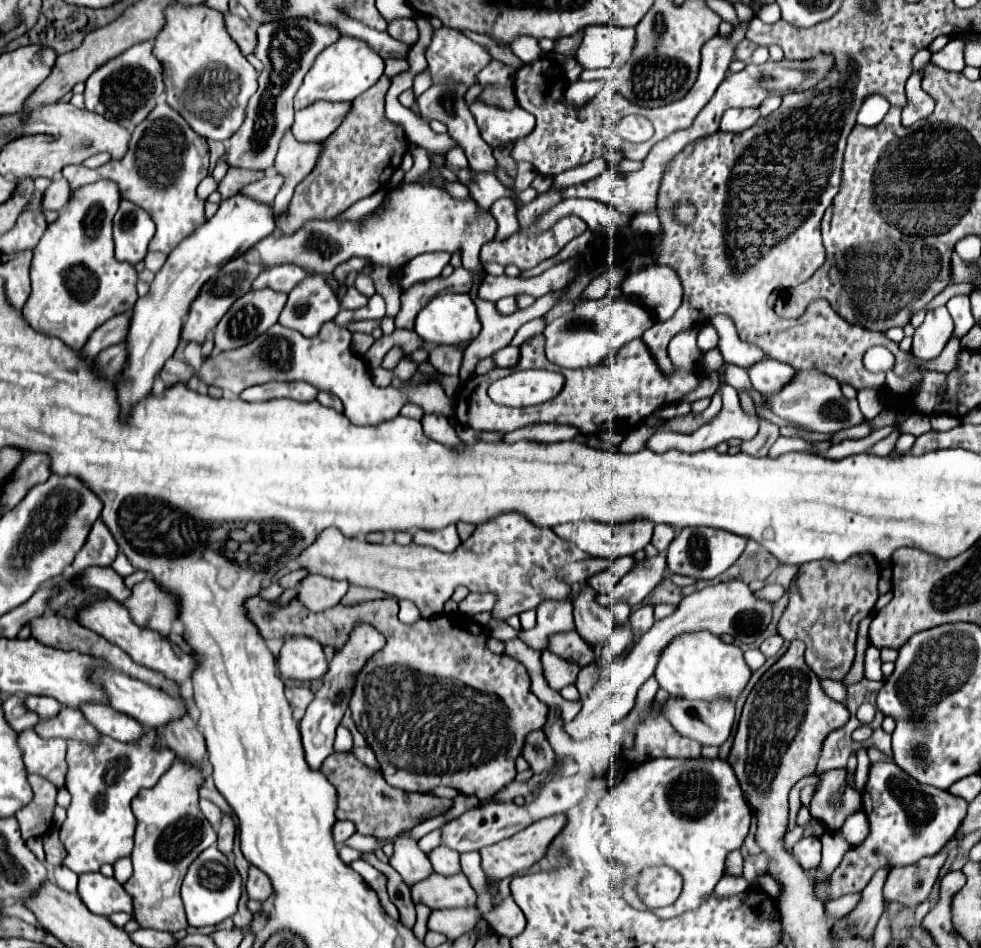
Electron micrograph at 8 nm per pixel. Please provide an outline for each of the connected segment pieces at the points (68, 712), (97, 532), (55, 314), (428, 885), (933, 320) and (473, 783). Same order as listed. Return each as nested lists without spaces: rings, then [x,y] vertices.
[[[61,708],[57,716],[39,720],[33,728],[41,738],[63,738],[63,740],[81,740],[95,748],[101,742],[101,732],[87,722],[81,710]]]
[[[99,518],[85,542],[85,546],[75,556],[71,568],[73,572],[81,572],[89,566],[111,566],[111,562],[117,556],[117,542],[113,540],[113,534],[105,526],[105,522]]]
[[[99,180],[71,192],[67,208],[47,226],[33,250],[33,292],[23,306],[23,318],[37,332],[61,338],[71,350],[81,350],[91,332],[109,318],[129,312],[137,300],[137,272],[113,254],[113,216],[121,194],[113,180]]]
[[[463,872],[455,876],[431,874],[429,878],[411,886],[413,902],[423,902],[437,908],[467,908],[477,904],[477,892]]]
[[[939,306],[927,312],[925,322],[919,328],[915,328],[911,350],[921,360],[937,358],[951,340],[951,336],[953,336],[953,318],[945,306]]]
[[[253,596],[245,600],[245,610],[247,618],[269,644],[277,644],[285,636],[303,634],[337,650],[345,644],[349,630],[357,620],[369,622],[385,634],[387,646],[373,654],[371,662],[365,664],[361,678],[357,678],[349,708],[359,732],[365,736],[381,764],[383,778],[395,788],[427,792],[435,786],[451,786],[461,794],[477,796],[479,800],[491,798],[515,780],[515,760],[523,754],[527,734],[541,730],[547,720],[549,708],[531,692],[527,668],[507,654],[493,654],[487,648],[489,634],[485,628],[465,614],[441,614],[435,618],[423,618],[409,626],[397,618],[397,598],[371,600],[357,608],[337,604],[333,610],[313,614],[297,600],[291,600],[285,608],[277,608],[273,602]]]

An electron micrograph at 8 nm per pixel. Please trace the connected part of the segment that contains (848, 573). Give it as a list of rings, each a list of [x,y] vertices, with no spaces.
[[[855,554],[845,562],[829,562],[829,560],[813,560],[799,566],[797,576],[789,586],[789,604],[777,624],[777,634],[781,634],[787,642],[799,638],[805,642],[805,662],[819,678],[833,678],[843,680],[849,672],[853,658],[855,658],[855,638],[859,622],[871,614],[879,594],[879,562],[873,554]]]

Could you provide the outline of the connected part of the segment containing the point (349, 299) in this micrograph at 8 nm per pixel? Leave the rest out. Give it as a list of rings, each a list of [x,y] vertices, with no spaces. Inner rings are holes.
[[[347,288],[343,300],[341,300],[341,306],[343,308],[349,308],[349,310],[357,310],[357,308],[363,308],[367,304],[367,296],[363,296],[357,288]]]

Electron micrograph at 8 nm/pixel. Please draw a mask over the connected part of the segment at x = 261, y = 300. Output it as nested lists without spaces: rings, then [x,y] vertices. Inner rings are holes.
[[[261,288],[261,290],[249,290],[245,296],[233,302],[233,306],[227,310],[227,314],[221,318],[215,330],[215,348],[217,350],[231,350],[237,346],[243,346],[245,342],[251,342],[257,338],[257,334],[263,334],[269,330],[275,322],[279,312],[285,306],[285,292],[275,292],[271,288]]]

